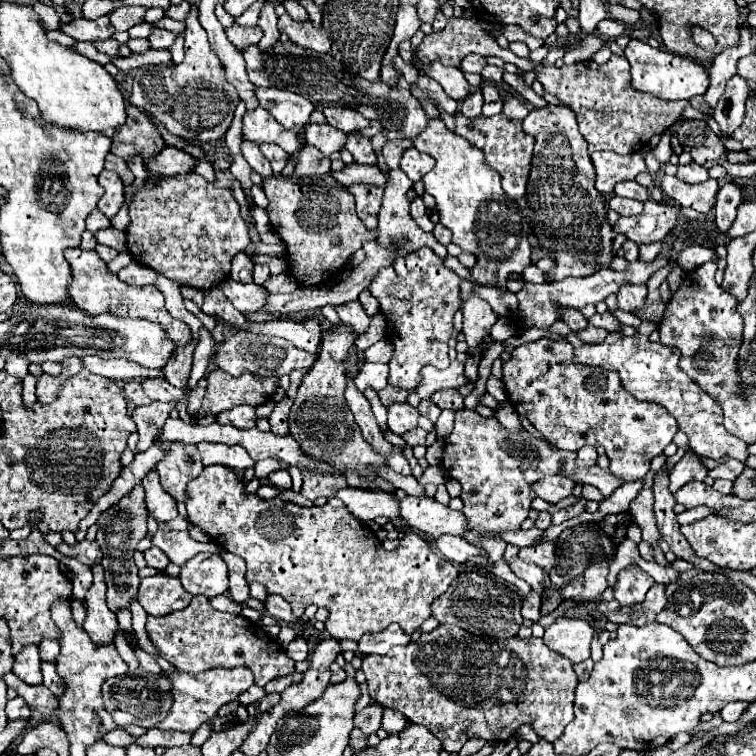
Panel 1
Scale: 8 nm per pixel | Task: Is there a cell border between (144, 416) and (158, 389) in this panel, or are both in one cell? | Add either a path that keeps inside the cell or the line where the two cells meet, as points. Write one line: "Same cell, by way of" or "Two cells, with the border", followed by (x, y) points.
Two cells, with the border (153, 402), (161, 401), (167, 404), (175, 403), (178, 405)

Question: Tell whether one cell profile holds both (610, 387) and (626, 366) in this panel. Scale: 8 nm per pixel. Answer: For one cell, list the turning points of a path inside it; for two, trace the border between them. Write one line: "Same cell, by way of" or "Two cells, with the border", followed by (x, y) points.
Two cells, with the border (579, 363), (618, 372), (622, 387), (630, 395), (639, 400), (650, 401)

